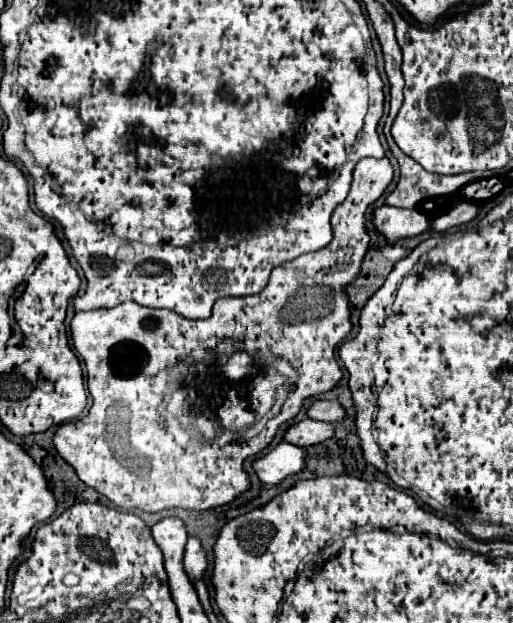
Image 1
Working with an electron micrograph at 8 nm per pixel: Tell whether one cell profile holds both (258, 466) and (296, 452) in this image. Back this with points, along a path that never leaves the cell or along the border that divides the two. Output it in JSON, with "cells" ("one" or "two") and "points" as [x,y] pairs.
{"cells":"one","points":[[277,461]]}

